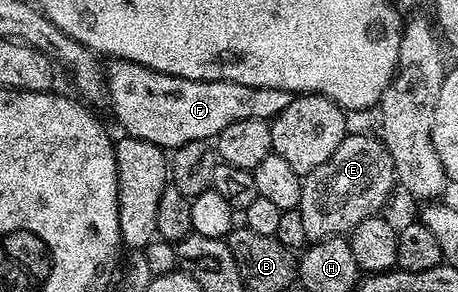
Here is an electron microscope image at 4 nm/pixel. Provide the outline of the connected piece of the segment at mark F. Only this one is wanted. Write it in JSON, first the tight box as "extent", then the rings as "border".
{"extent":[104,58,294,152],"border":[[[113,58],[104,70],[106,83],[106,102],[112,105],[112,114],[121,126],[123,133],[130,138],[146,140],[155,146],[161,146],[165,152],[176,150],[182,144],[190,144],[194,140],[207,142],[215,140],[230,124],[238,124],[238,120],[269,120],[277,118],[290,104],[294,97],[288,90],[278,88],[258,88],[233,82],[203,82],[202,80],[186,80],[173,74],[163,74],[149,66],[134,64],[125,58]]]}

